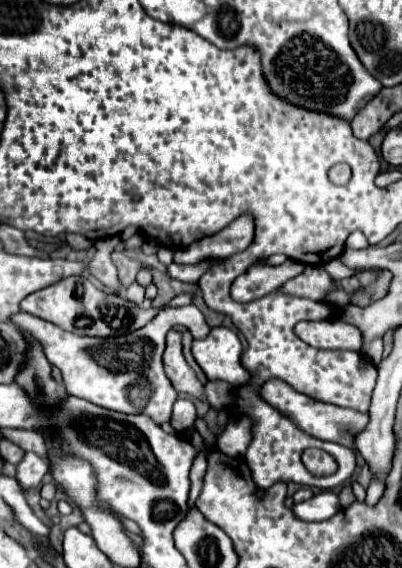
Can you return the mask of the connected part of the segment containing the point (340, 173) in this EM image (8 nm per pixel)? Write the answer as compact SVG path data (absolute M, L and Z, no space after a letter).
M335 166L329 171L329 179L334 184L347 184L352 175L349 166Z

